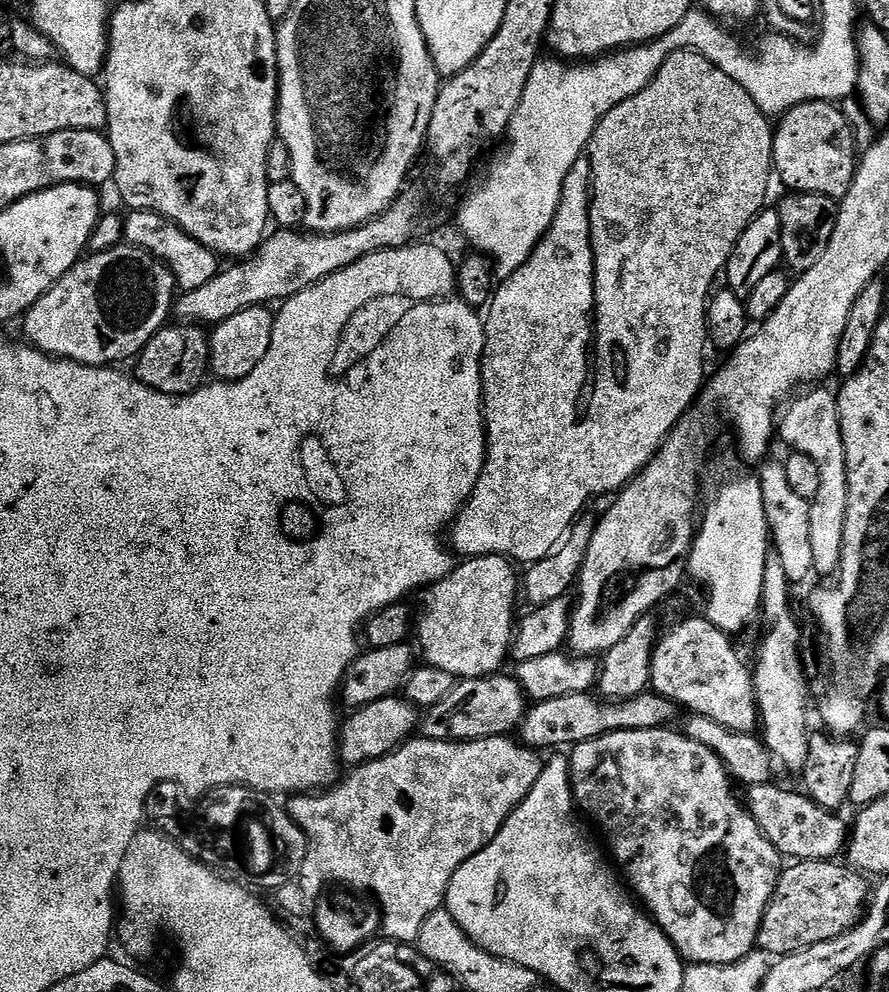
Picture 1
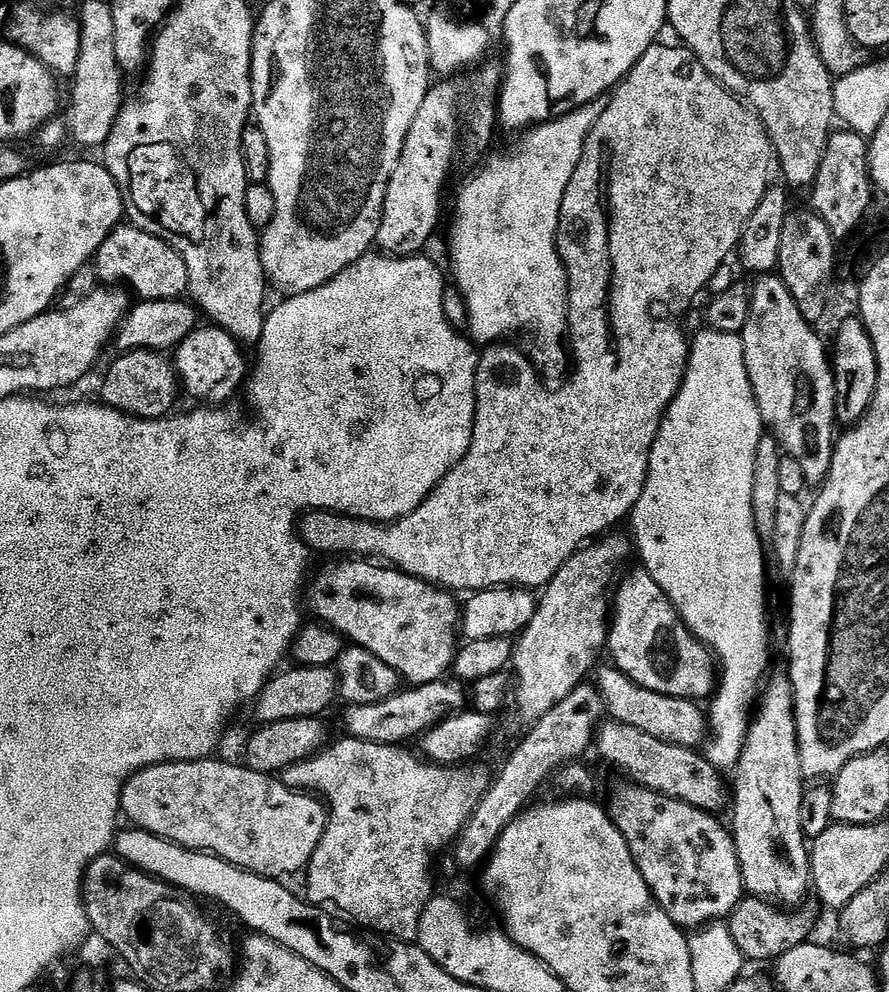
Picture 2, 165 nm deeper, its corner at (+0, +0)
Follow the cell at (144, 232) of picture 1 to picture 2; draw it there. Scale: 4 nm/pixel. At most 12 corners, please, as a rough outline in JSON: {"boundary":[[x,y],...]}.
{"boundary":[[115,228],[96,251],[101,285],[140,300],[188,291],[184,259],[140,228]]}

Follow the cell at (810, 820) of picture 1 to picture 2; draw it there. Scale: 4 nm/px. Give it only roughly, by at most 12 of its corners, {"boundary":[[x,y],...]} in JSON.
{"boundary":[[605,719],[608,764],[663,796],[719,813],[730,788],[694,748]]}

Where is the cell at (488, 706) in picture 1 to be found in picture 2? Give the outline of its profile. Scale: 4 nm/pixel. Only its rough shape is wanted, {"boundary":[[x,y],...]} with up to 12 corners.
{"boundary":[[455,678],[417,684],[370,706],[349,704],[354,740],[407,745],[470,696]]}

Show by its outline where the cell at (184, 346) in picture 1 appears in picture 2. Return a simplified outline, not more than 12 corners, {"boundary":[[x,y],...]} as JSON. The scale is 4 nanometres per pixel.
{"boundary":[[125,352],[99,399],[143,420],[173,411],[178,373],[158,352]]}

